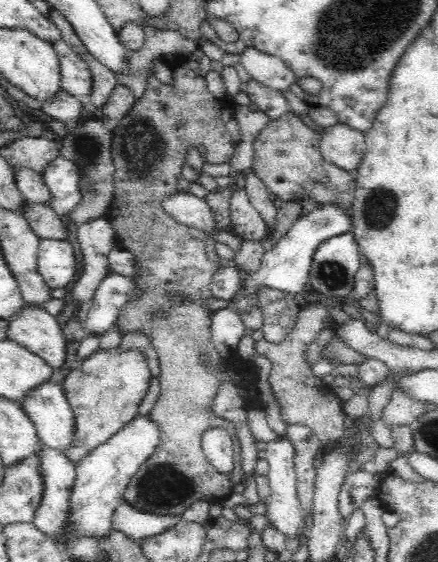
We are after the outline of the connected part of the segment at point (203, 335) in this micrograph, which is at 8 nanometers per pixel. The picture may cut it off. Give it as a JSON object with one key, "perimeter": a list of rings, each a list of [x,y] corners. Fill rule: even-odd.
{"perimeter":[[[175,54],[174,56],[160,56],[158,59],[155,59],[153,63],[150,64],[150,72],[148,72],[148,78],[146,78],[146,90],[144,90],[144,94],[142,94],[140,98],[137,98],[132,103],[132,108],[130,108],[130,110],[128,110],[128,112],[126,112],[126,114],[124,114],[124,116],[118,120],[116,128],[112,130],[110,150],[111,157],[113,158],[113,164],[115,165],[113,176],[115,190],[112,203],[110,203],[108,212],[105,214],[105,219],[115,234],[116,248],[125,250],[125,252],[131,256],[131,264],[133,264],[133,276],[130,278],[131,286],[133,286],[133,292],[139,290],[133,299],[128,299],[124,303],[124,306],[121,306],[121,312],[115,324],[116,331],[118,331],[118,335],[120,335],[120,337],[126,337],[130,334],[144,335],[144,337],[148,339],[151,348],[155,350],[160,367],[160,380],[158,380],[160,394],[158,394],[158,400],[156,400],[156,404],[154,404],[152,411],[147,415],[151,424],[157,428],[158,442],[154,447],[153,453],[139,466],[136,474],[134,474],[134,476],[132,476],[130,479],[130,482],[124,491],[123,499],[130,501],[130,503],[134,504],[134,506],[138,508],[146,509],[150,512],[156,512],[158,514],[181,513],[184,512],[184,510],[188,508],[188,505],[192,504],[192,502],[195,500],[204,500],[208,501],[209,503],[214,503],[216,501],[223,501],[228,495],[232,493],[232,487],[234,484],[240,483],[240,472],[238,472],[236,464],[233,464],[232,472],[220,473],[220,471],[218,471],[218,469],[216,469],[212,463],[208,462],[201,445],[201,436],[208,427],[225,428],[231,436],[234,452],[239,454],[240,443],[236,435],[236,429],[235,426],[231,423],[228,423],[227,420],[211,416],[211,414],[207,412],[207,408],[209,407],[210,401],[217,393],[218,388],[220,388],[220,384],[224,384],[224,382],[229,382],[229,384],[233,384],[235,388],[237,388],[238,396],[243,400],[246,408],[254,406],[260,395],[259,389],[257,387],[257,377],[253,371],[253,362],[248,361],[248,359],[244,359],[242,355],[224,355],[218,351],[216,347],[214,347],[214,343],[212,342],[211,318],[214,314],[214,309],[210,309],[210,307],[208,307],[208,302],[210,302],[212,298],[215,298],[215,296],[212,294],[212,291],[209,288],[209,284],[214,274],[216,274],[216,271],[220,268],[220,265],[218,265],[216,262],[212,262],[211,259],[208,259],[208,256],[206,255],[206,243],[204,243],[202,240],[194,238],[194,236],[190,236],[188,227],[184,226],[182,223],[179,223],[174,217],[172,217],[172,215],[170,215],[170,213],[168,213],[168,211],[166,211],[166,209],[164,209],[165,201],[168,201],[170,198],[181,194],[180,188],[178,188],[178,182],[180,182],[182,168],[184,168],[186,156],[188,156],[188,152],[190,152],[190,150],[197,151],[200,150],[200,148],[204,148],[204,156],[202,156],[201,159],[204,162],[209,162],[210,164],[228,162],[230,158],[232,158],[232,155],[235,151],[235,148],[232,147],[232,139],[230,138],[230,134],[228,133],[228,130],[226,130],[226,124],[230,122],[231,118],[234,119],[235,116],[232,106],[228,103],[227,100],[214,98],[214,96],[212,96],[212,94],[210,94],[208,91],[206,80],[196,75],[196,72],[194,72],[194,70],[192,70],[192,68],[186,64],[186,60],[187,58],[184,58],[182,54]],[[156,60],[165,60],[165,62],[167,62],[167,64],[173,68],[172,72],[170,72],[170,79],[172,79],[170,84],[165,84],[165,82],[161,82],[161,80],[157,78],[157,72],[155,72],[155,67],[157,64],[154,64]]]}

